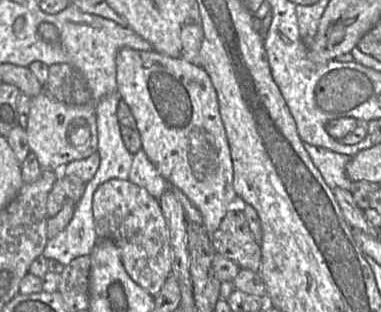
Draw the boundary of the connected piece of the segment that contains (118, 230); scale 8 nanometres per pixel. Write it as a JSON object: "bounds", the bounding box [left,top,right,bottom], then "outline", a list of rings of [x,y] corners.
{"bounds":[92,179,172,296],"outline":[[[111,179],[95,191],[92,209],[98,238],[115,243],[127,274],[150,295],[156,296],[172,270],[169,232],[158,200],[128,179]]]}

